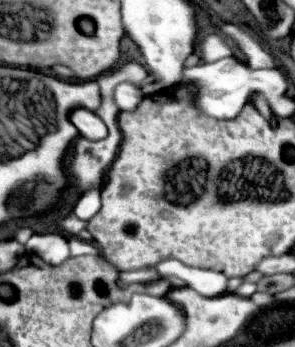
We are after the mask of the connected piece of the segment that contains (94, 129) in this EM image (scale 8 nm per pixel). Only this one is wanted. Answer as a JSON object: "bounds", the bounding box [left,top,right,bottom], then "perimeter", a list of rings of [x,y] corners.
{"bounds":[71,108,107,140],"perimeter":[[[85,108],[73,110],[71,122],[79,130],[79,134],[87,140],[101,140],[107,136],[107,128],[105,128],[103,120],[91,110],[85,110]]]}

